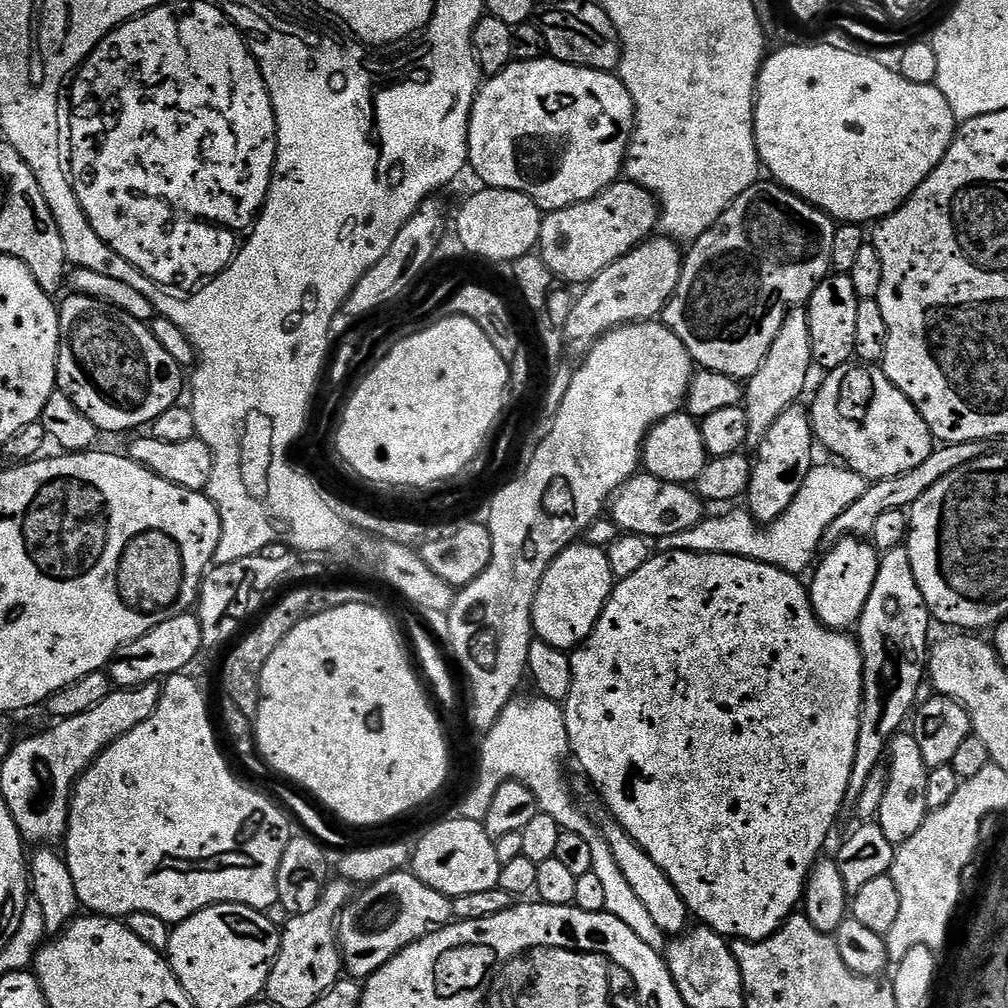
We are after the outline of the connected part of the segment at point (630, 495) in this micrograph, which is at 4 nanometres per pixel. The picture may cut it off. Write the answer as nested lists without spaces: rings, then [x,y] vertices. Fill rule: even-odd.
[[[641,471],[630,477],[612,497],[610,518],[620,527],[621,533],[661,540],[698,526],[700,521],[705,519],[704,508],[706,509],[705,501],[701,500],[691,487],[666,482],[662,478],[654,478],[648,472]]]

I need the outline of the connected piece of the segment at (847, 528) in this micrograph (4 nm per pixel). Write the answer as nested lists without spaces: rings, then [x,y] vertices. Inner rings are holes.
[[[971,440],[961,444],[941,443],[939,446],[933,447],[930,458],[926,458],[926,462],[920,463],[919,466],[914,466],[914,470],[906,470],[906,474],[898,474],[894,478],[871,481],[868,489],[862,494],[862,498],[858,498],[858,502],[850,502],[846,506],[846,510],[842,510],[842,514],[838,514],[838,518],[834,518],[834,522],[830,522],[824,535],[824,544],[834,545],[838,541],[846,539],[847,536],[871,537],[874,526],[878,523],[878,514],[886,514],[886,510],[911,509],[912,504],[918,502],[918,498],[922,498],[922,494],[926,494],[926,490],[930,490],[930,486],[934,486],[934,482],[942,482],[942,478],[946,478],[946,474],[954,474],[954,470],[967,464],[973,464],[974,461],[985,455],[986,444],[983,440]]]

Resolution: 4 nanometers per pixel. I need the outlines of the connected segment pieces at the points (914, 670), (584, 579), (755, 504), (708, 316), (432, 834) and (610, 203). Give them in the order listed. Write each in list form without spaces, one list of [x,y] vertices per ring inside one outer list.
[[[907,547],[883,553],[878,578],[874,578],[874,590],[870,590],[870,598],[866,598],[858,625],[858,643],[864,663],[864,701],[845,801],[854,802],[858,794],[862,794],[870,774],[881,767],[883,760],[880,759],[883,756],[885,759],[892,739],[903,729],[900,728],[903,724],[905,727],[917,707],[918,686],[926,681],[926,661],[930,651],[928,624],[930,613],[922,598],[922,590],[918,590]]]
[[[583,542],[569,544],[546,570],[532,603],[532,631],[550,646],[575,650],[594,630],[614,587],[605,549]]]
[[[793,406],[787,408],[782,414],[778,414],[778,420],[774,422],[774,426],[770,426],[770,430],[766,430],[760,443],[755,445],[756,456],[754,455],[752,460],[752,477],[746,493],[746,501],[748,500],[746,511],[758,522],[777,520],[786,510],[786,506],[790,506],[790,502],[794,502],[794,494],[798,494],[798,490],[802,490],[802,482],[806,482],[806,474],[810,474],[810,470],[814,467],[814,459],[812,460],[812,444],[814,448],[812,418],[807,407],[800,407]]]
[[[757,182],[750,186],[750,190],[743,192],[733,204],[714,222],[710,230],[706,230],[696,240],[691,241],[689,250],[683,257],[680,265],[680,281],[674,290],[672,297],[668,299],[668,305],[662,313],[662,323],[681,340],[686,346],[686,350],[691,354],[693,361],[700,368],[705,368],[718,374],[730,374],[730,378],[746,382],[762,366],[762,358],[774,344],[774,338],[778,336],[778,330],[782,330],[782,322],[793,308],[807,305],[810,297],[814,294],[816,287],[823,282],[830,274],[832,263],[830,262],[830,246],[834,242],[838,224],[833,220],[823,208],[816,208],[810,202],[806,202],[802,197],[796,196],[790,190],[783,188],[781,184],[775,182]]]
[[[444,820],[436,824],[420,841],[415,842],[411,849],[410,870],[426,886],[446,894],[450,898],[465,896],[466,894],[479,894],[481,890],[490,890],[500,883],[500,863],[496,853],[496,841],[493,833],[484,829],[485,825],[479,820]]]
[[[624,178],[604,192],[581,204],[572,204],[557,212],[547,213],[540,221],[538,255],[546,262],[553,277],[572,284],[587,285],[606,266],[618,262],[657,231],[661,211],[658,201],[641,184]]]

